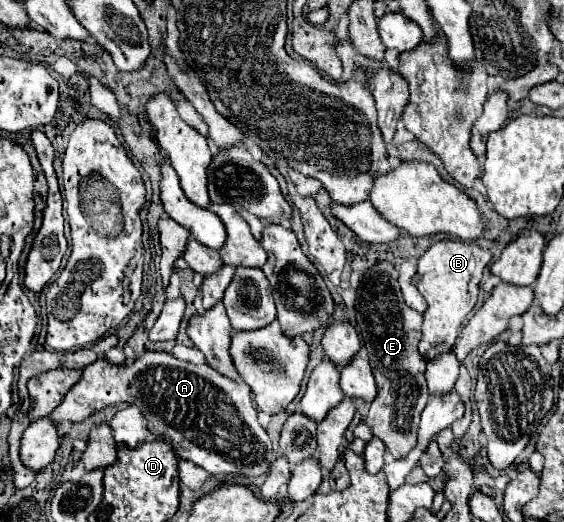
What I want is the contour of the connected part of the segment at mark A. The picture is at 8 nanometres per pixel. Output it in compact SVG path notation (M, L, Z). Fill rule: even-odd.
M146 351L134 363L122 367L108 363L106 359L94 361L94 365L84 369L82 379L66 393L64 401L50 417L56 423L64 419L78 423L92 413L122 401L138 405L148 421L150 433L170 439L180 459L200 465L212 477L260 477L270 471L270 463L278 457L268 433L258 423L252 391L244 381L226 379L206 363L184 363L168 353Z

